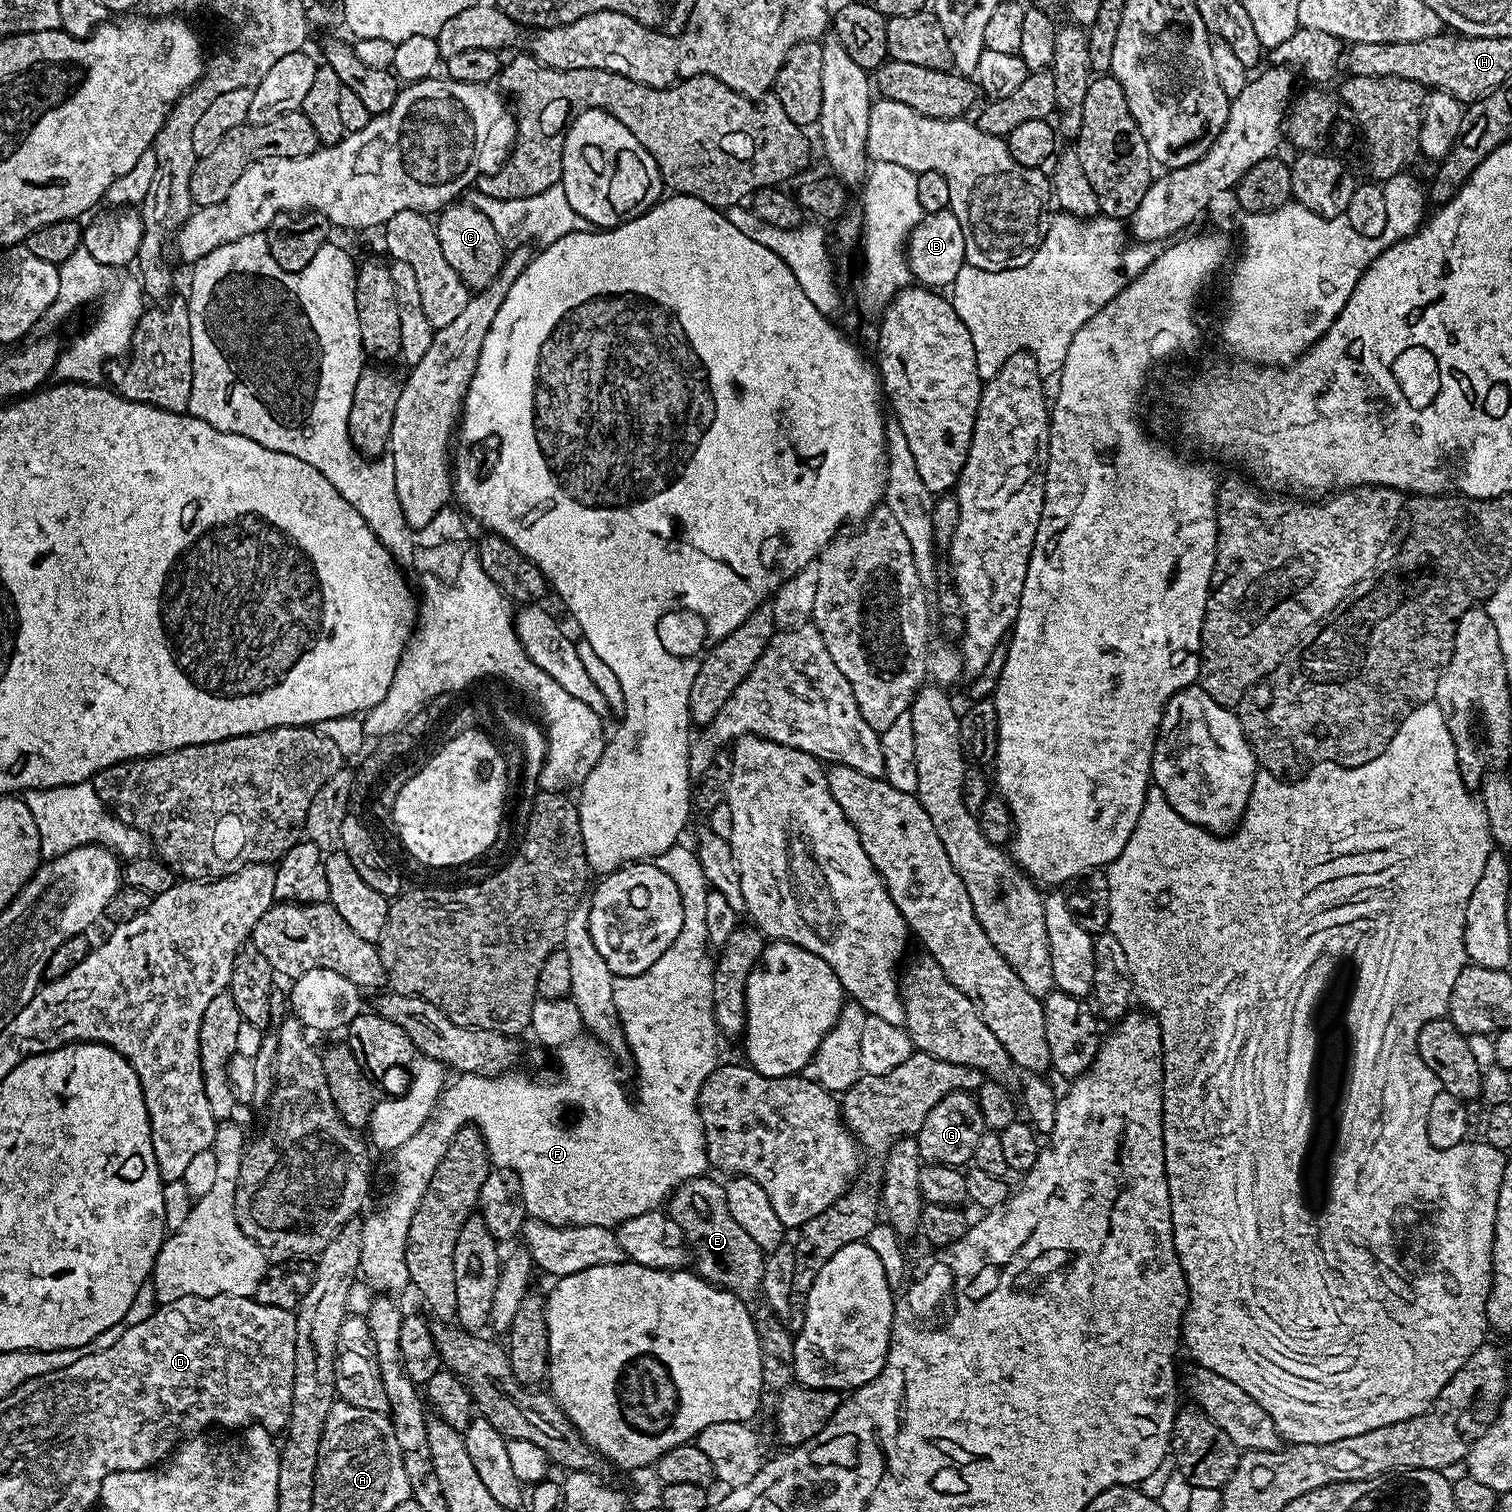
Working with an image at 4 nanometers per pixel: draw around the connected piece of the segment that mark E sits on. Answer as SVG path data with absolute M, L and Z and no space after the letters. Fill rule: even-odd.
M708 1174L696 1176L676 1185L666 1201L666 1212L684 1235L691 1259L696 1259L695 1271L725 1292L749 1298L760 1292L766 1253L742 1226L738 1226L738 1222L734 1222L730 1206L726 1206L724 1184L710 1177Z

